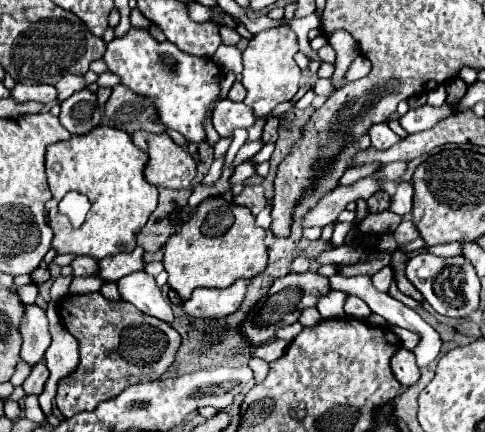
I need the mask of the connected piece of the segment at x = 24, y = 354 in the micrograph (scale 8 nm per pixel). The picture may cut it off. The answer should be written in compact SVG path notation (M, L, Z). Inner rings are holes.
M27 304L23 312L23 324L19 324L19 332L23 336L21 358L33 366L43 360L45 350L51 344L51 334L47 330L47 316L45 310L37 304Z

